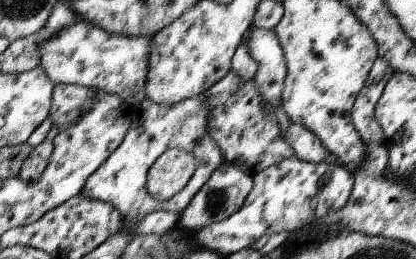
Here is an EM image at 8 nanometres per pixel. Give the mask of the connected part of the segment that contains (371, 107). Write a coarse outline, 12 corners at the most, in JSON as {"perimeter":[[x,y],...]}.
{"perimeter":[[377,57],[352,107],[366,144],[383,145],[375,109],[393,69]]}

